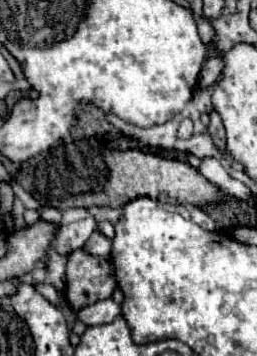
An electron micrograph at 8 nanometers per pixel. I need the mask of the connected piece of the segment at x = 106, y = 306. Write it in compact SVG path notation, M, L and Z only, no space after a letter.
M110 297L100 303L92 303L92 307L82 307L80 311L76 311L76 317L84 325L104 325L110 323L114 317L118 317L120 311L122 311L120 305Z

